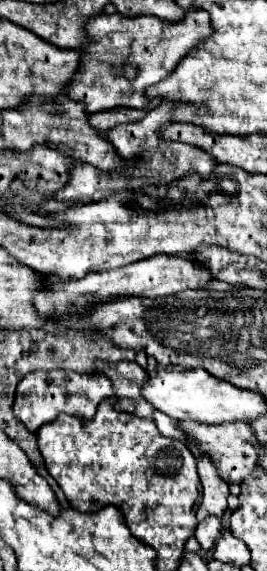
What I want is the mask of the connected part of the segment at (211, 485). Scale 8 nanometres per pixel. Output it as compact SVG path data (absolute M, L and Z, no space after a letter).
M205 456L197 458L197 470L203 486L203 504L197 512L197 520L205 520L209 516L221 518L227 510L227 496L229 496L229 486L217 476L217 468L205 460Z

